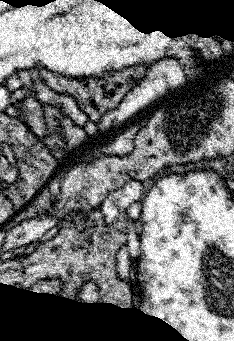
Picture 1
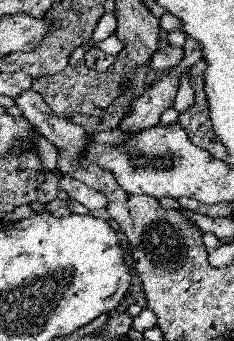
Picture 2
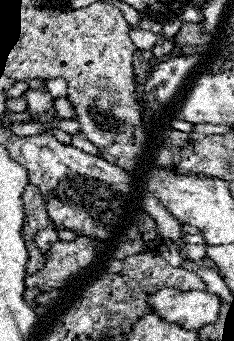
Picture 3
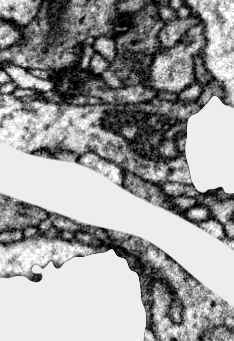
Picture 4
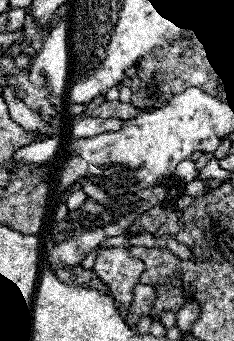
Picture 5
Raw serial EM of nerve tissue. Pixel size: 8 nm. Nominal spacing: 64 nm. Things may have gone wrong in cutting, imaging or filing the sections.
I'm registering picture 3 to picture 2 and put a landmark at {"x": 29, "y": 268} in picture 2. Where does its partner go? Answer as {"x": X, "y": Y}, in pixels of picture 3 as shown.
{"x": 214, "y": 75}

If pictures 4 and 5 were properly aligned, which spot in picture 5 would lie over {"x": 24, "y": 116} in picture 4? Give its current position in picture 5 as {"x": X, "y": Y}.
{"x": 194, "y": 135}

